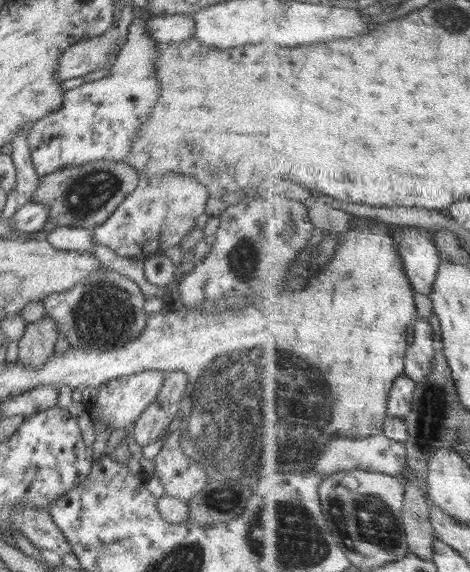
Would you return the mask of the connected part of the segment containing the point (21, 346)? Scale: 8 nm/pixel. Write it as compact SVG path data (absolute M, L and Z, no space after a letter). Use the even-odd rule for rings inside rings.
M46 315L35 322L27 322L18 342L19 362L25 366L43 366L53 356L58 336L55 320Z

